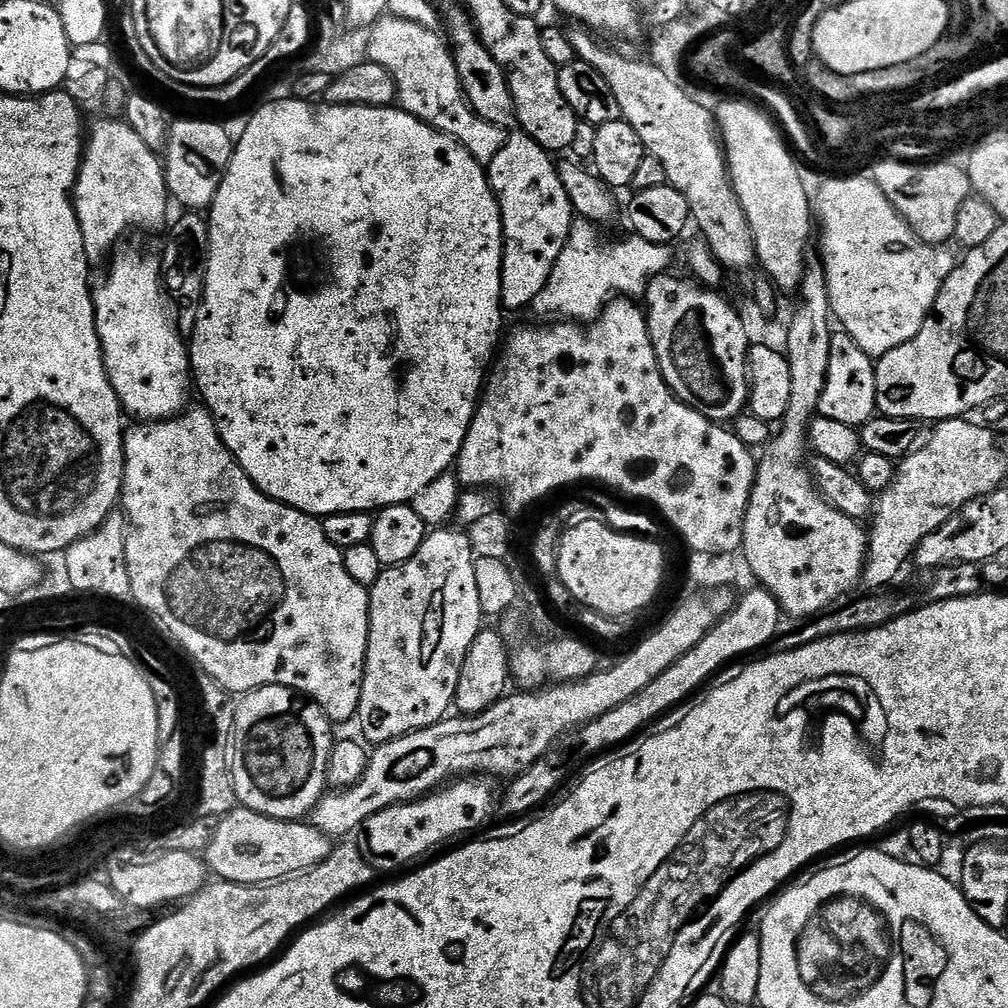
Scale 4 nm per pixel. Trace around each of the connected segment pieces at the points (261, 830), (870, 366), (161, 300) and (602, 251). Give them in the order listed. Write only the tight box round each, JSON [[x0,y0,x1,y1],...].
[[206,806,333,884],[819,334,876,430],[92,247,194,421],[531,219,673,322]]

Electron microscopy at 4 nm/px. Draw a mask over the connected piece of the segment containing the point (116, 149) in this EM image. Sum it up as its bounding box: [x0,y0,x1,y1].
[74,119,168,262]

